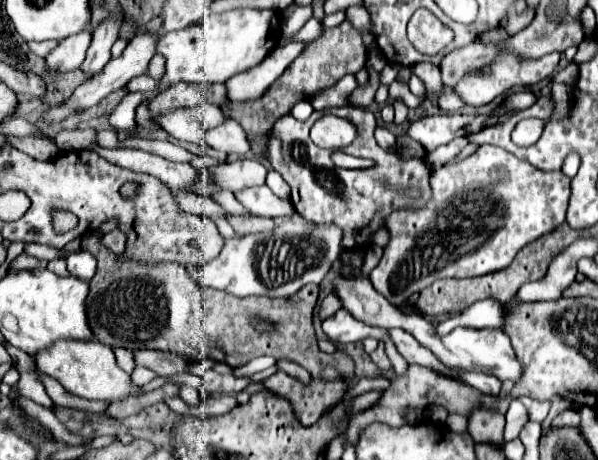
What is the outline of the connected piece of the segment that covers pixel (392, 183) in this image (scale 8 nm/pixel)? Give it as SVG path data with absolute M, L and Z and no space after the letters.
M351 105L343 107L329 107L327 113L339 115L347 121L351 121L357 127L357 137L353 143L347 147L351 155L355 157L371 157L375 159L375 167L363 169L363 171L347 171L339 169L331 161L331 151L321 149L317 145L311 145L309 139L309 129L323 115L323 111L315 111L307 121L297 121L293 115L283 115L279 121L273 125L271 133L267 135L265 143L265 155L269 165L287 181L291 187L291 203L293 207L303 213L309 221L315 223L333 223L343 229L343 249L363 249L363 245L369 245L369 235L375 233L379 227L383 227L383 221L387 219L389 213L395 209L401 209L409 205L409 197L405 197L405 187L419 187L421 197L417 205L425 205L429 197L429 173L431 169L427 167L425 161L413 159L403 163L397 153L387 153L381 149L375 139L373 139L373 127L375 127L375 117L369 109L359 109Z

